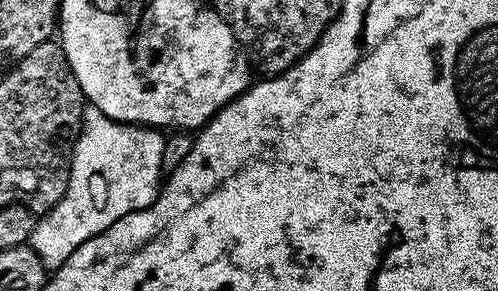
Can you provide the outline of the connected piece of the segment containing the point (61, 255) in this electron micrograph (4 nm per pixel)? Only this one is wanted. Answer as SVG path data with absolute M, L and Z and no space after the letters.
M91 106L84 109L84 120L80 123L80 136L76 139L76 148L72 151L72 169L66 194L50 211L37 219L36 229L30 241L30 247L42 258L45 268L55 270L82 246L94 234L114 226L118 218L131 212L148 208L155 202L162 187L162 150L165 133L159 128L146 128L143 124L123 124L102 110Z

